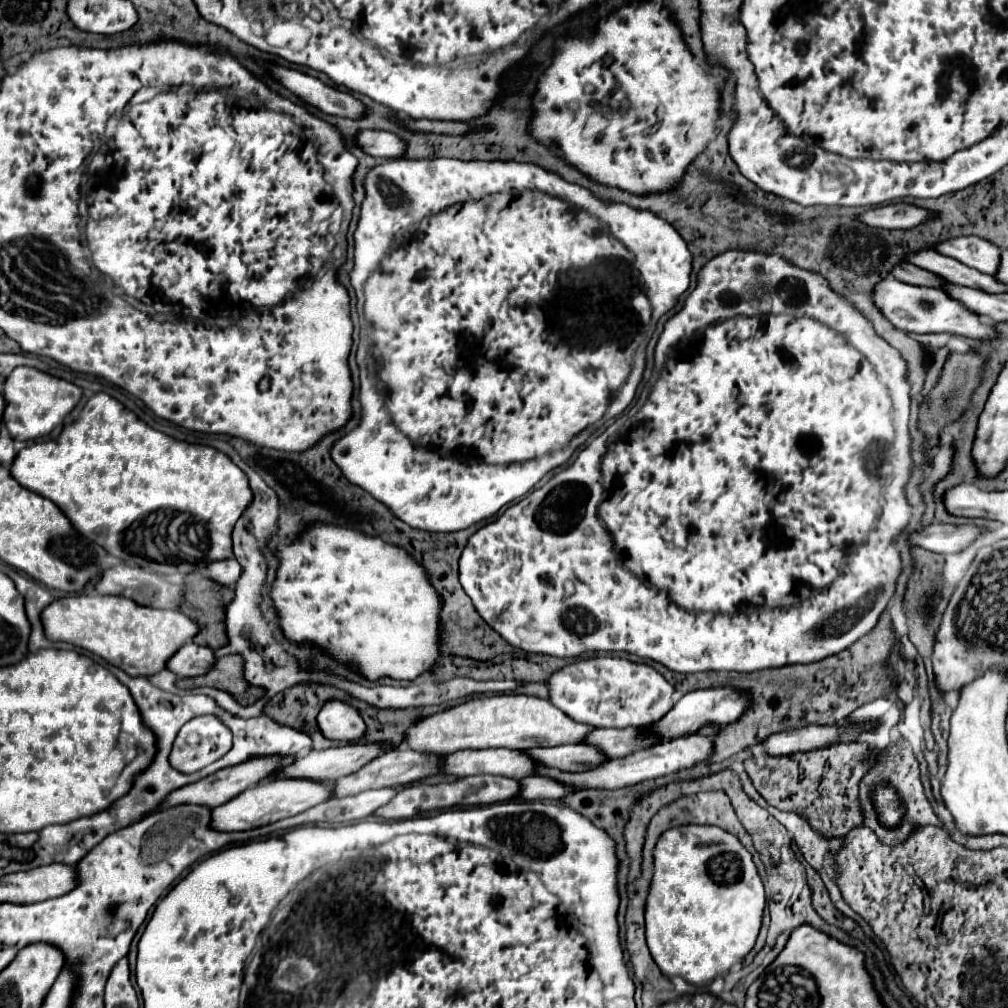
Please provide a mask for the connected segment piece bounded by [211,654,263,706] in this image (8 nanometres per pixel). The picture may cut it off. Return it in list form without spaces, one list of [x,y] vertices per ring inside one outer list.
[[[223,656],[217,658],[211,672],[217,672],[219,690],[229,692],[239,704],[249,706],[263,696],[263,688],[255,688],[243,678],[243,658],[241,656]]]

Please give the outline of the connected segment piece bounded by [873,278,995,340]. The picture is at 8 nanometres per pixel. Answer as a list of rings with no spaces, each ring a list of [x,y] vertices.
[[[885,278],[877,288],[873,288],[873,304],[883,312],[883,316],[899,330],[915,332],[915,334],[933,334],[933,332],[947,332],[947,334],[961,334],[975,340],[991,340],[995,336],[995,328],[985,324],[977,318],[977,314],[969,312],[963,304],[949,298],[945,292],[937,288],[925,286],[911,286],[899,282],[895,278]]]

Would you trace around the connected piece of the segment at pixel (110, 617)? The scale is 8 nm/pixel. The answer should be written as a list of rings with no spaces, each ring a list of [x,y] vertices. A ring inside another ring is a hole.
[[[67,596],[55,600],[41,612],[41,624],[49,640],[85,648],[129,676],[151,676],[163,670],[167,660],[199,630],[179,610],[147,608],[123,596]]]

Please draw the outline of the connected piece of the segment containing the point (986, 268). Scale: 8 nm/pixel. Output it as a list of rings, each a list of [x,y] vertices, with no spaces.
[[[959,236],[935,244],[935,250],[943,256],[955,258],[965,266],[971,266],[983,274],[995,274],[999,268],[1001,250],[979,236]]]

